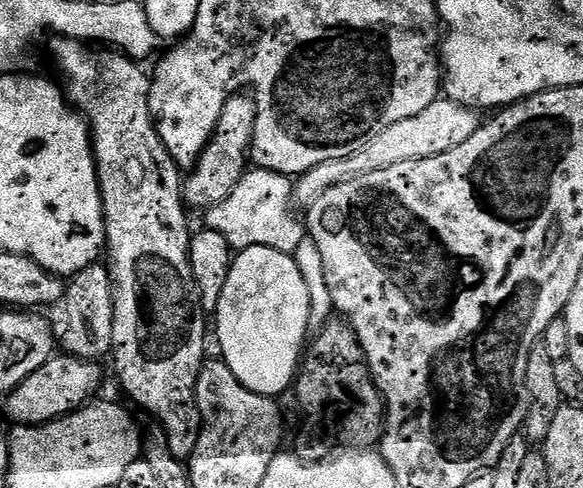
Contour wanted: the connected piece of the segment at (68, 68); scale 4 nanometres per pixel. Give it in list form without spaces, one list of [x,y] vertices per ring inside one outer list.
[[[57,36],[52,39],[49,50],[53,53],[53,62],[61,73],[60,81],[63,83],[65,97],[89,124],[93,139],[93,155],[97,160],[97,178],[101,182],[101,199],[105,208],[105,239],[107,241],[107,265],[109,274],[113,278],[113,299],[115,300],[115,336],[113,337],[113,353],[111,362],[117,365],[117,378],[121,381],[123,389],[129,393],[129,398],[137,406],[142,406],[151,417],[157,418],[161,425],[163,441],[169,447],[171,453],[182,460],[189,460],[199,440],[201,430],[200,408],[197,406],[196,384],[199,380],[201,366],[207,359],[205,353],[205,317],[206,311],[199,305],[199,295],[195,276],[191,272],[191,260],[189,259],[189,218],[185,215],[187,203],[183,197],[183,174],[173,157],[167,152],[163,140],[157,134],[157,124],[153,109],[149,106],[151,93],[151,78],[148,73],[140,70],[138,63],[128,54],[122,54],[113,48],[94,48],[75,38]]]

